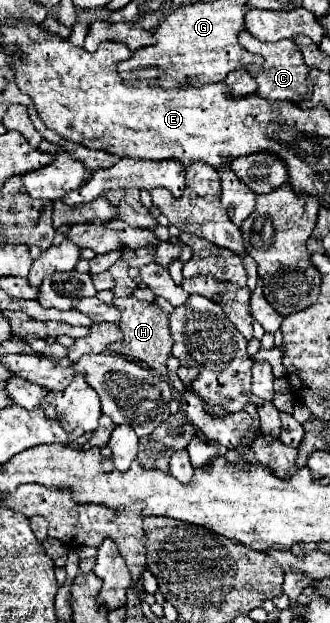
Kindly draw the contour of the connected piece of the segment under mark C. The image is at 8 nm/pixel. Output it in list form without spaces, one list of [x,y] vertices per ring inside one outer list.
[[[240,32],[240,44],[248,50],[248,52],[256,52],[264,58],[264,64],[252,64],[248,66],[248,72],[256,78],[258,82],[258,90],[256,94],[262,96],[264,100],[290,100],[290,102],[302,102],[302,100],[310,100],[312,98],[313,84],[308,78],[310,68],[306,66],[302,54],[298,52],[294,40],[280,40],[274,44],[268,42],[260,42],[256,40],[250,32]]]

